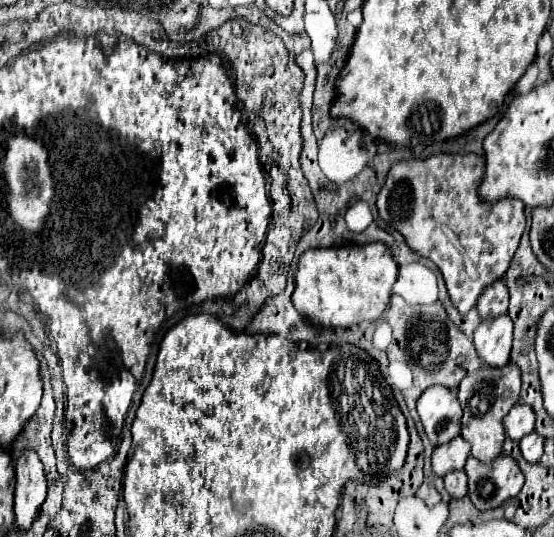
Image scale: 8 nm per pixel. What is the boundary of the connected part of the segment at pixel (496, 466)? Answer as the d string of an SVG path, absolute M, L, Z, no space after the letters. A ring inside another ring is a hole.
M499 455L489 465L469 457L465 473L469 477L469 499L479 511L495 509L515 497L525 481L519 465L507 455Z

